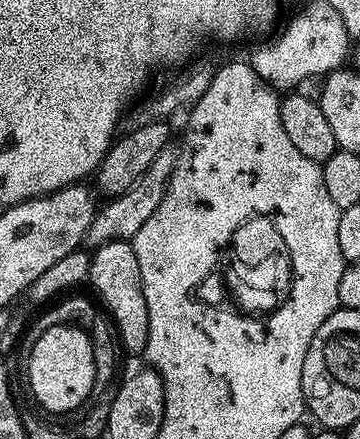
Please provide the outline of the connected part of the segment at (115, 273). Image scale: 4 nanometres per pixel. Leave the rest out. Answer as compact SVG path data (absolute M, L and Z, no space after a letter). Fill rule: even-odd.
M119 239L95 248L91 252L92 264L88 279L94 290L100 294L102 302L108 306L107 314L114 324L119 345L137 357L143 356L146 337L150 333L150 317L146 313L146 297L142 293L142 277L138 269L138 257L134 257L131 242ZM116 322L116 323L115 323Z

